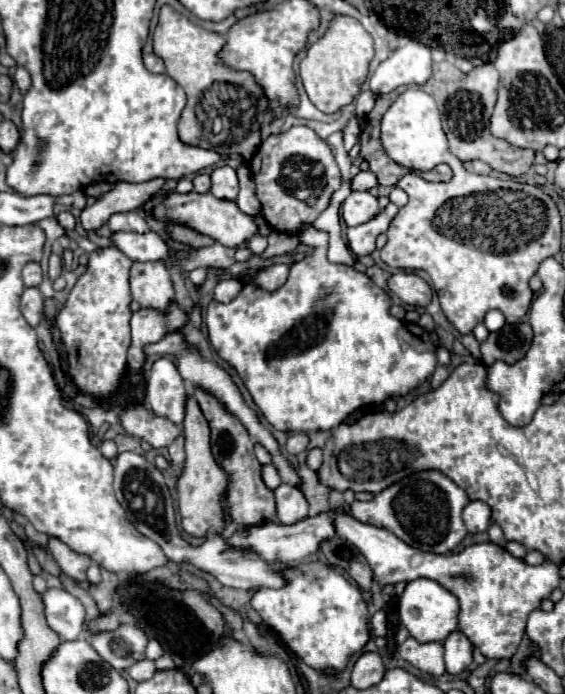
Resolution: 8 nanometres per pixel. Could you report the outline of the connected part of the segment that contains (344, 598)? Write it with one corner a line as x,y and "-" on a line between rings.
318,560
289,568
285,576
289,580
289,584
285,588
279,588
279,590
261,588
261,590
257,590
257,594
251,600
251,606
259,612
263,622
269,624
281,636
281,640
305,664
309,664
311,668
317,668
317,670
331,668
333,672
341,672
347,666
349,656
355,652
361,652
369,640
369,626
367,626
369,610
367,610
367,604
363,600
359,586
355,586
333,566
322,564

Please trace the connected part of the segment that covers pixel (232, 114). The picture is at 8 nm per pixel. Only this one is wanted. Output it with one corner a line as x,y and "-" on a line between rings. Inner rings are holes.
171,6
161,8
153,34
153,50
163,58
167,74
187,92
187,106
179,120
181,142
215,150
223,158
241,156
249,162
261,144
261,122
265,120
269,100
249,72
237,72
221,62
219,52
223,46
223,34
193,24

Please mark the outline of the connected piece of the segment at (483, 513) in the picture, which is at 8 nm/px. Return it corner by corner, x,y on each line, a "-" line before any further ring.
481,500
469,502
463,510
463,520
469,532
485,532
491,524
491,508

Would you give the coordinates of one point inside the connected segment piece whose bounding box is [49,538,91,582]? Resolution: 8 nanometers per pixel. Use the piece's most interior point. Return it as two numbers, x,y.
72,564

